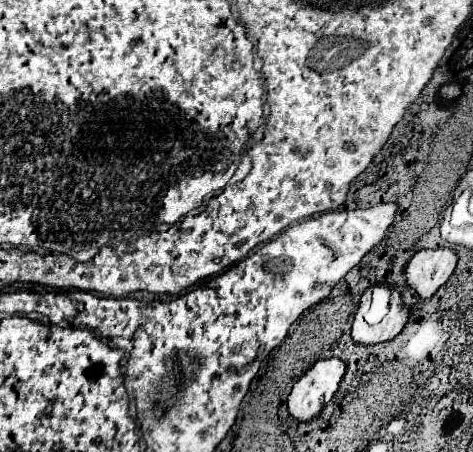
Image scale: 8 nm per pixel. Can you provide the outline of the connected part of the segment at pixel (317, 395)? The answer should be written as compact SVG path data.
M319 359L291 389L289 413L299 421L309 421L319 415L323 405L335 395L339 381L345 373L345 363L341 359Z

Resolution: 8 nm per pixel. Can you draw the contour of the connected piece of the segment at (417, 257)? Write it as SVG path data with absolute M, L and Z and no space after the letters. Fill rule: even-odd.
M453 247L421 249L407 263L405 277L421 299L429 299L451 277L455 265L457 253Z

